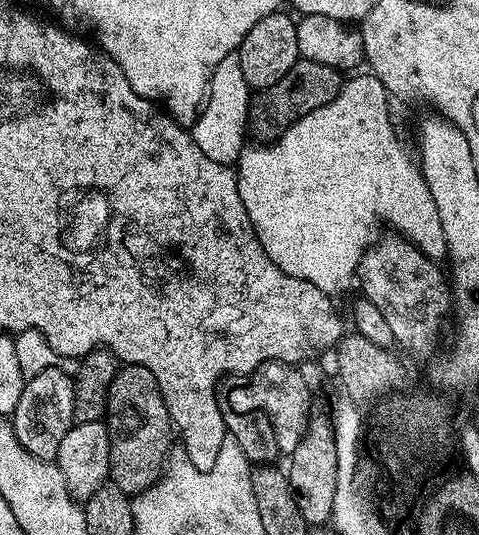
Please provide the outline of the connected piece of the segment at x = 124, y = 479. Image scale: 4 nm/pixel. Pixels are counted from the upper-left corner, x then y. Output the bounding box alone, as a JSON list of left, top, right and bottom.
[109,364,172,495]

